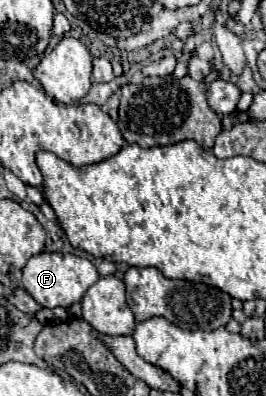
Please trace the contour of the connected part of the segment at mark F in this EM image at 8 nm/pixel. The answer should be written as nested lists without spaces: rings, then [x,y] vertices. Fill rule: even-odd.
[[[40,253],[34,255],[26,267],[22,269],[24,277],[24,289],[36,299],[36,303],[40,303],[42,307],[64,307],[68,309],[74,303],[80,303],[86,289],[96,283],[100,279],[98,269],[94,267],[92,261],[88,261],[86,257],[76,257],[76,255],[62,255],[62,253]]]

